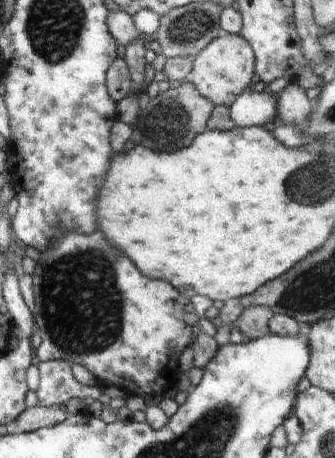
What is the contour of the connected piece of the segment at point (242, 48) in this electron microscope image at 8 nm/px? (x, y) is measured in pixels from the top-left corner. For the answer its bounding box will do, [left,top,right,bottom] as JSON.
[189,33,256,108]

